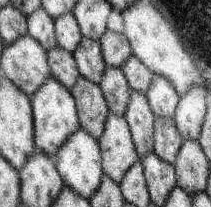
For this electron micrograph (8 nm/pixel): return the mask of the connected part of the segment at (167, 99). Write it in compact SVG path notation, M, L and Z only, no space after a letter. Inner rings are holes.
M158 74L151 77L149 88L145 91L154 116L162 119L173 117L179 95L177 91L163 77Z

